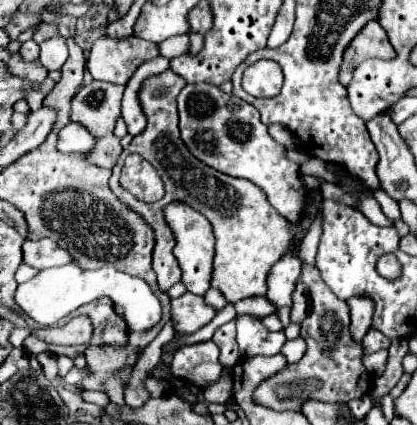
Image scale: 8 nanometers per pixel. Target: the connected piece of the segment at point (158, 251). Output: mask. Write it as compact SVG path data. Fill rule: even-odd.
M170 69L144 81L144 87L140 91L140 103L142 103L142 109L148 117L148 125L122 151L118 163L112 169L110 189L118 195L118 187L120 187L118 181L120 181L122 163L130 153L140 153L142 157L146 157L164 179L166 195L162 197L162 201L142 203L142 201L136 201L132 195L118 197L122 203L126 203L134 211L138 211L156 231L152 269L158 277L160 291L166 293L172 285L176 285L180 281L180 265L172 253L176 239L166 225L162 209L174 201L184 201L192 209L202 213L208 221L212 221L212 213L214 213L212 231L216 237L216 257L213 260L211 287L222 291L230 303L236 303L236 301L246 299L246 297L266 295L266 275L268 275L270 267L278 259L282 259L294 247L294 243L300 243L304 239L304 235L308 233L308 229L280 217L280 213L276 213L276 209L272 209L272 205L268 203L266 193L260 187L256 187L252 181L236 179L236 177L218 173L216 169L210 169L206 163L192 157L192 153L186 149L184 141L180 139L180 131L178 131L176 95L180 93L180 89L184 85L186 85L186 81L182 77L176 77ZM160 83L166 89L164 97L154 95L154 91L158 89ZM186 193L188 193L188 199L186 199Z

